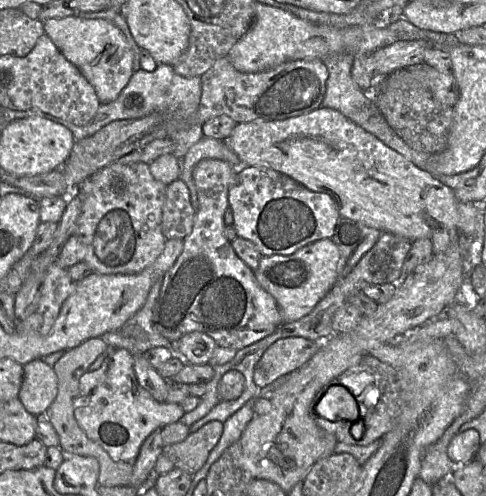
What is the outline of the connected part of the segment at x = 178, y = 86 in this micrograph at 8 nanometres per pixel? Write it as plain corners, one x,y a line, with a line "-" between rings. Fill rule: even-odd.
158,64
152,72
143,69
134,72
119,96
112,102
100,104
95,117
87,125
77,126
53,115
43,114
45,114
45,118
68,128
75,140
90,137
114,121
140,119
153,112
167,114
164,115
164,122
155,128
166,130
167,135
163,139
169,139
173,142
175,147
173,155
182,162
189,149
203,138
202,125
189,123
199,107
201,92
199,77
183,77
175,73
171,66

